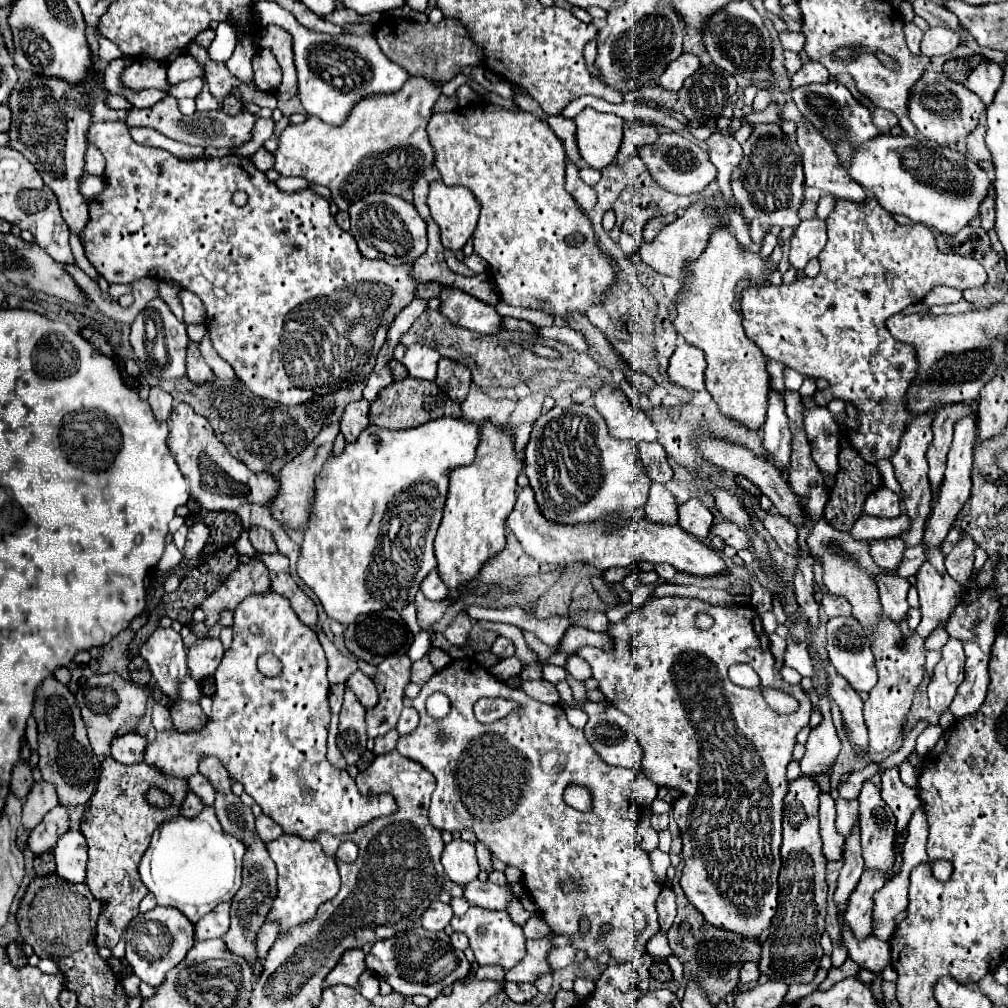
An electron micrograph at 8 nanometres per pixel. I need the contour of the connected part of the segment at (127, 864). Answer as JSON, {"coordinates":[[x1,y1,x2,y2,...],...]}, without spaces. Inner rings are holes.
{"coordinates":[[112,757,104,759,100,781,96,785,96,797,92,797,80,829,90,845,86,885,90,887,96,899,106,901,110,905,110,915,100,915,96,921,98,947,112,949,120,941,126,925,138,915,138,905,148,893,146,885,140,881,138,875,140,857,148,849,154,829,160,823,180,815,180,807,182,801,186,799,186,793,188,793,188,779,170,777,148,763,122,765],[150,787,162,787,166,793,172,793,174,799,172,807,162,811,152,809,146,801,146,791]]}

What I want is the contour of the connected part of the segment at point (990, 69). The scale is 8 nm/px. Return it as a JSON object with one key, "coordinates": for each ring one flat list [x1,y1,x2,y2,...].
{"coordinates":[[990,61,990,65,988,63,978,65,970,73,970,77,968,77,968,81,964,85,968,89,972,89,972,93,976,93,986,105,990,105,996,91,998,91,998,87,1002,85,1002,77,1004,77,1004,69,998,63]]}

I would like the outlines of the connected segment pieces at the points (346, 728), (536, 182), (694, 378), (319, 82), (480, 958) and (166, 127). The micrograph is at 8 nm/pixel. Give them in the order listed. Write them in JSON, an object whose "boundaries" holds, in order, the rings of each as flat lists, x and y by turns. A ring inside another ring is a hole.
{"boundaries":[[[346,689,344,705,340,711,340,733,338,733,338,749,342,751,348,765,354,765,360,755,366,751,366,709,356,701,356,695]],[[484,103,484,105,478,105,478,107,460,107,460,109,454,109,454,111,434,113,430,123,428,123,428,135,430,135,430,141,436,149,436,167,442,175,444,183,446,185,462,185,462,187,470,189,482,205,480,219,478,219,476,231,474,231,474,251,490,263,496,289,500,291,500,299,504,303,514,305,514,307,524,307,524,309,540,309,540,311,544,311,552,317,564,317,566,313,586,313,592,305,602,303,606,291,616,281,616,269,614,269,612,261,604,255,604,251,600,251,598,239,596,239,592,223,590,223,590,217,574,201,574,197,564,189,564,163,566,163,564,145,560,145,560,139,552,133,552,129,548,129,546,121,542,121,542,119,538,119,532,113,526,113,526,111,506,111,498,105]],[[680,343,670,357,668,377,672,383,688,391,700,391,704,389,704,369,706,369,704,353,694,345]],[[260,1,254,5,254,9,258,23,278,25,292,35,294,65,298,73,298,97,308,115,316,115,330,125,340,125,344,123,348,109,352,109,352,105,356,105,360,97,372,93,394,93,408,79,408,73,404,69,392,65,392,61,384,57,372,33,364,37,316,33,300,25,288,9,272,1],[322,61,338,61,338,69,334,67,334,63,322,63]],[[470,907,466,915,454,917,450,925,454,927,454,931,462,931,468,935,470,947,480,965,502,965,508,971,516,963,520,963,526,955,526,937,522,933,522,927,510,919,508,911,490,911,482,907]],[[164,97,162,101,158,101,156,105,152,105,148,109,132,109,128,113,128,125,156,129,156,131,164,133,166,137,188,143,188,145,200,145,200,147,212,145,212,147,236,149,252,139,254,113,244,111,242,115,232,117,232,115,226,115,222,111,208,111,208,113,196,113,192,117,184,117,184,115,176,115,176,101,172,101,172,97],[136,121,142,121,142,125,136,125]]]}

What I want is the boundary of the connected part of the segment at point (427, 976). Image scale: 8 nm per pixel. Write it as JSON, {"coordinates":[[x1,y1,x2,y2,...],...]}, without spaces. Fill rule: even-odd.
{"coordinates":[[410,929,410,931,398,933,392,939,376,941,370,953,366,955,366,965,376,975,384,977,394,991,408,997,426,995,428,999,438,997,444,987,474,973,464,951,456,949,450,943,450,935,446,935,444,931,432,933,426,929]]}

